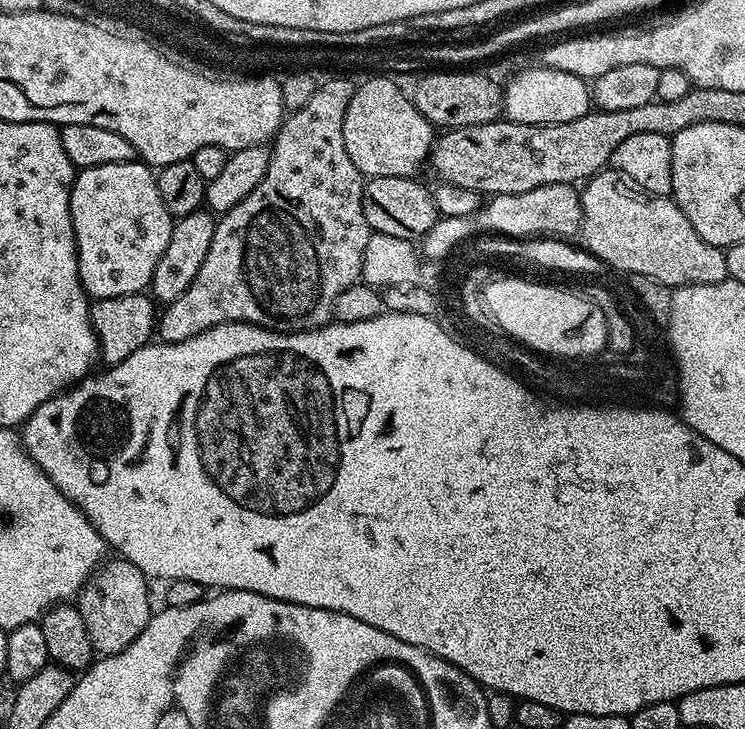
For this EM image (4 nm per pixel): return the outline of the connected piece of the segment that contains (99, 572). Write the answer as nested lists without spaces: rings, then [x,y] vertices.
[[[116,560],[98,568],[76,598],[76,605],[86,623],[92,647],[101,655],[112,655],[124,650],[145,629],[152,615],[148,602],[148,578],[129,560]]]

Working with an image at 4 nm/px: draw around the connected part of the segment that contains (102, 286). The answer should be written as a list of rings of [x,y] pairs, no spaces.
[[[136,160],[77,171],[70,194],[70,218],[76,239],[78,274],[92,300],[144,292],[151,285],[154,266],[158,266],[158,258],[162,258],[166,246],[170,246],[174,223],[173,216],[162,202],[162,194],[158,194],[156,177],[157,173],[149,165]]]

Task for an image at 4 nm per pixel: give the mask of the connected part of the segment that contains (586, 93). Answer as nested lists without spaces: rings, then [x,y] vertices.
[[[535,67],[503,85],[507,119],[523,124],[557,124],[574,122],[574,118],[582,118],[590,111],[590,88],[581,76],[566,74],[566,70]]]

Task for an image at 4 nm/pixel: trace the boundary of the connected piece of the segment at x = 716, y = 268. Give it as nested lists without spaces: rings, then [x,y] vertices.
[[[619,170],[598,172],[591,180],[587,181],[580,192],[580,205],[584,211],[582,237],[584,236],[585,241],[583,240],[583,243],[586,245],[588,251],[604,261],[609,269],[614,270],[614,268],[617,268],[618,271],[625,272],[629,277],[634,274],[646,274],[646,278],[654,278],[673,290],[686,286],[687,284],[717,284],[718,282],[729,279],[725,249],[714,246],[710,242],[706,242],[706,238],[702,238],[702,234],[698,234],[698,230],[694,230],[694,226],[690,226],[690,218],[686,218],[686,214],[677,206],[675,199],[666,196],[652,196],[650,193],[642,191],[641,188],[637,188],[636,185]]]

